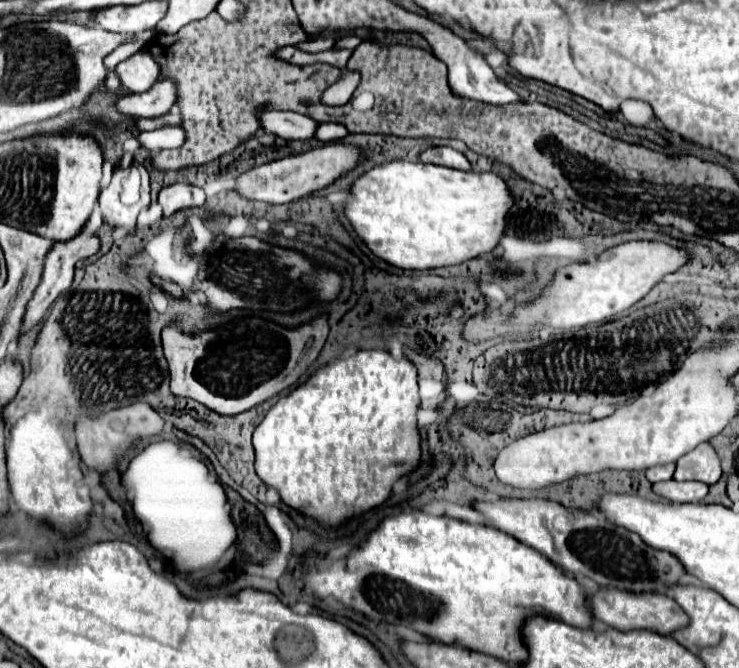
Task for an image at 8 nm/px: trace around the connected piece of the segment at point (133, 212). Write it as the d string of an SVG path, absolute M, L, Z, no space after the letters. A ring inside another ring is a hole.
M133 163L129 169L115 169L109 187L103 189L99 195L99 209L103 221L109 223L113 229L123 229L129 235L137 229L137 215L145 207L149 207L147 169L139 163ZM129 179L131 189L127 187Z

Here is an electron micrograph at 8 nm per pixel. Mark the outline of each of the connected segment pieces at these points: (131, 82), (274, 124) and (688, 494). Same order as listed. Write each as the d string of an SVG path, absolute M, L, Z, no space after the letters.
M145 51L135 53L131 59L125 61L125 65L117 65L115 73L121 81L123 87L127 87L131 93L145 93L149 91L159 73L157 73L157 63L153 61L153 57Z
M293 111L261 113L261 127L283 139L311 139L317 131L317 121Z
M663 481L663 483L655 483L653 491L665 499L671 499L673 503L701 503L707 495L707 485L701 481L685 481L685 483L677 483L677 481Z

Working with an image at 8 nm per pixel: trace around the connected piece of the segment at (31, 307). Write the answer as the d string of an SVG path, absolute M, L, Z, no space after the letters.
M85 229L81 235L77 235L75 239L65 241L65 243L55 243L55 245L51 247L51 251L47 253L45 263L43 263L41 281L39 281L39 285L37 285L37 289L35 289L33 297L29 299L29 305L27 305L27 309L25 309L25 317L23 317L21 333L33 329L33 327L47 315L47 311L49 311L49 307L55 303L55 299L57 299L65 289L71 287L71 283L73 283L73 269L75 269L75 263L81 261L83 257L89 257L89 255L97 253L97 251L99 251L99 239L97 239L95 235L89 235L87 229Z

